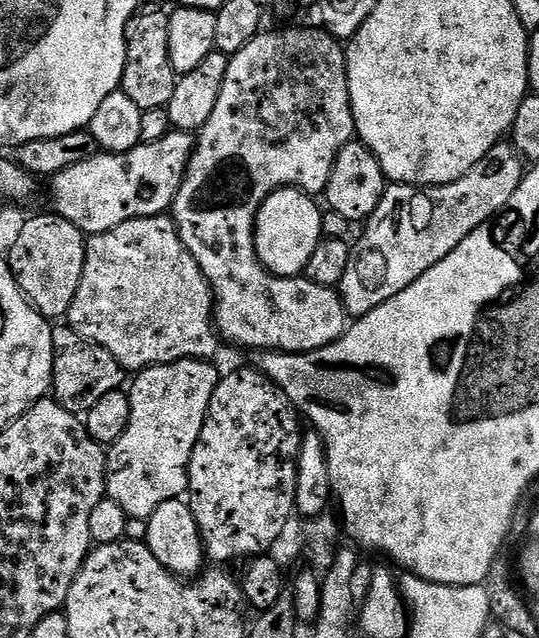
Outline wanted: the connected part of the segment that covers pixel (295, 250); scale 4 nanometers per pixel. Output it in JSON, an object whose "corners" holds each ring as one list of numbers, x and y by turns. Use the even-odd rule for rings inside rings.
{"corners":[[276,189,256,212,256,254,268,272,276,277,298,277,325,236,322,209,300,189]]}

